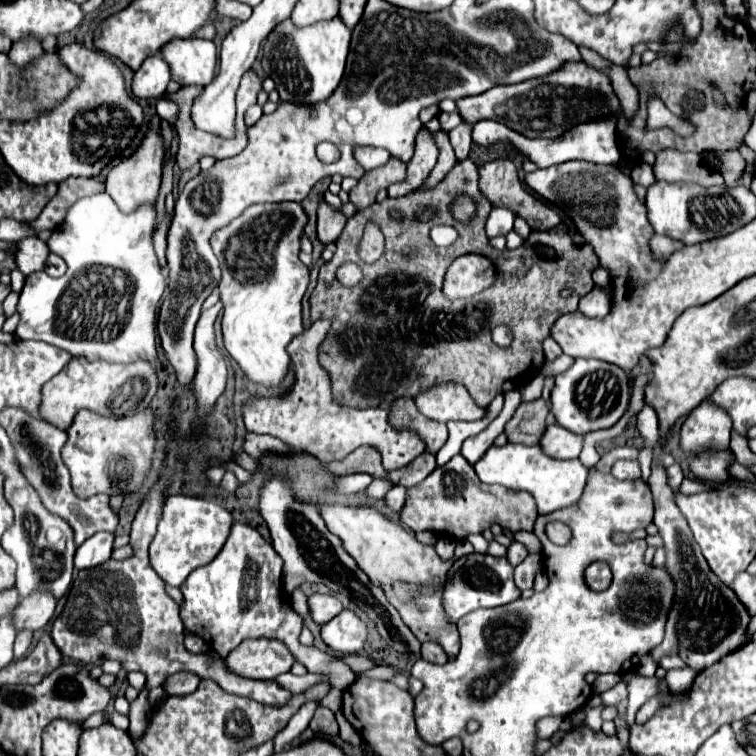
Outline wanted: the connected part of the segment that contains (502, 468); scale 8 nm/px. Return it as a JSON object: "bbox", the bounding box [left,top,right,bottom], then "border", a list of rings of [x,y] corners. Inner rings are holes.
{"bbox":[474,444,588,514],"border":[[[506,444],[506,446],[490,446],[486,454],[474,464],[478,478],[484,484],[500,484],[510,490],[524,490],[536,498],[538,512],[550,514],[554,510],[572,506],[580,500],[588,470],[582,466],[578,458],[574,460],[556,460],[542,454],[538,446],[524,444]]]}

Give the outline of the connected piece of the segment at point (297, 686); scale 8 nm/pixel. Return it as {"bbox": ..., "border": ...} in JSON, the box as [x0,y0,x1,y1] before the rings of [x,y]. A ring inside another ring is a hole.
{"bbox":[276,672,322,694],"border":[[[292,672],[280,674],[280,678],[276,678],[276,682],[280,686],[284,686],[286,690],[290,690],[292,694],[304,694],[308,688],[316,686],[322,682],[322,674],[306,674],[306,676],[294,676]]]}

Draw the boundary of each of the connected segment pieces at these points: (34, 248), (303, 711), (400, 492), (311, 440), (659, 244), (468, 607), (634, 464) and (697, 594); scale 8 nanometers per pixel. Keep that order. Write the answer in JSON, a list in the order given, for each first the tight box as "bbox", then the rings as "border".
[{"bbox":[16,236,50,276],"border":[[[38,236],[34,238],[24,238],[20,244],[18,244],[18,252],[16,252],[16,266],[18,270],[28,276],[36,270],[42,270],[44,268],[44,262],[50,254],[50,248],[46,246],[44,240],[40,240]]]},{"bbox":[274,700,318,752],"border":[[[310,700],[310,702],[300,706],[300,710],[290,718],[288,726],[280,734],[276,734],[274,752],[284,750],[284,746],[288,746],[296,736],[300,736],[308,728],[308,722],[312,720],[312,714],[314,714],[316,708],[318,708],[318,702],[314,702],[314,700]]]},{"bbox":[384,486,406,512],"border":[[[392,486],[386,496],[384,496],[384,502],[388,508],[392,508],[394,512],[400,512],[402,506],[404,506],[404,500],[406,500],[406,488],[404,486]]]},{"bbox":[242,320,424,470],"border":[[[328,320],[314,322],[308,330],[294,336],[288,344],[290,370],[296,380],[286,396],[280,398],[262,398],[252,396],[242,404],[244,424],[254,434],[270,434],[288,442],[296,450],[304,450],[316,456],[320,462],[332,462],[346,458],[360,446],[372,446],[380,452],[382,464],[386,470],[398,470],[408,466],[416,456],[424,452],[424,442],[412,432],[398,432],[388,426],[388,408],[366,408],[366,410],[348,410],[332,402],[330,378],[328,372],[318,362],[318,346],[324,340],[324,334],[330,330]]]},{"bbox":[650,238,684,260],"border":[[[654,238],[650,240],[650,248],[652,248],[654,256],[658,256],[660,260],[668,258],[668,254],[680,250],[682,246],[684,246],[684,244],[678,242],[678,240],[654,240]]]},{"bbox":[444,554,520,622],"border":[[[486,554],[482,564],[474,566],[460,566],[452,568],[448,574],[448,582],[444,586],[444,610],[450,618],[450,622],[458,622],[464,614],[478,610],[478,608],[496,608],[502,604],[510,604],[516,598],[520,598],[520,590],[516,588],[512,580],[514,568],[506,558],[494,558]]]},{"bbox":[612,460,640,480],"border":[[[618,460],[614,466],[612,466],[612,474],[620,480],[626,480],[626,478],[640,478],[640,464],[638,460]]]},{"bbox":[648,464,750,672],"border":[[[652,464],[648,486],[654,496],[654,524],[664,538],[664,548],[668,556],[666,570],[676,582],[676,596],[666,622],[666,636],[664,642],[652,650],[652,658],[658,664],[662,656],[676,654],[694,672],[702,672],[742,644],[750,614],[748,610],[744,610],[744,604],[738,600],[732,588],[720,582],[720,578],[716,578],[716,574],[712,574],[712,570],[708,568],[708,562],[704,560],[700,546],[696,546],[686,518],[676,506],[676,496],[668,484],[662,464]]]}]

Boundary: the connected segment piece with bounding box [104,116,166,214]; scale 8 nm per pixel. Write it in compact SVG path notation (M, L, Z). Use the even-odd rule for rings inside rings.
M154 116L146 128L146 134L140 142L140 146L134 150L130 158L124 158L120 164L116 164L108 176L106 176L106 192L114 198L114 202L124 210L126 214L136 210L136 206L144 202L156 202L158 190L160 190L160 176L162 176L162 164L164 164L164 140L160 136L160 118Z

